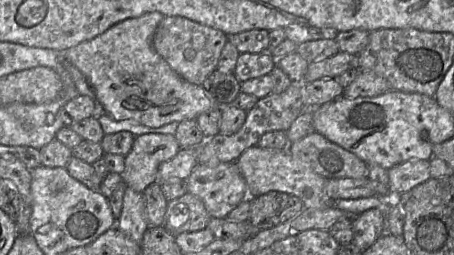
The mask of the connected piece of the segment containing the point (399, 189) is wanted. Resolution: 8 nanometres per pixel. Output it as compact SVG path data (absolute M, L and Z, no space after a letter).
M412 159L388 169L390 197L411 190L431 178L430 161Z

